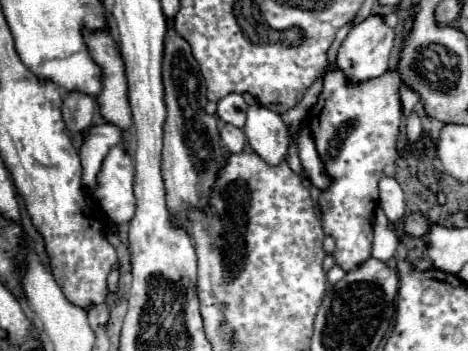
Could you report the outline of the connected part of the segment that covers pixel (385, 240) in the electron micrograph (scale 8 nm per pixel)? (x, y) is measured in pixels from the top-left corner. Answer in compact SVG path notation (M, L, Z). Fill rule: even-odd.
M378 213L378 221L374 221L374 227L380 229L376 231L376 237L374 237L374 249L372 249L372 257L374 259L380 259L380 261L388 261L390 257L394 257L396 253L396 233L390 231L388 227L388 219L384 217L384 213ZM382 215L382 219L380 219Z

